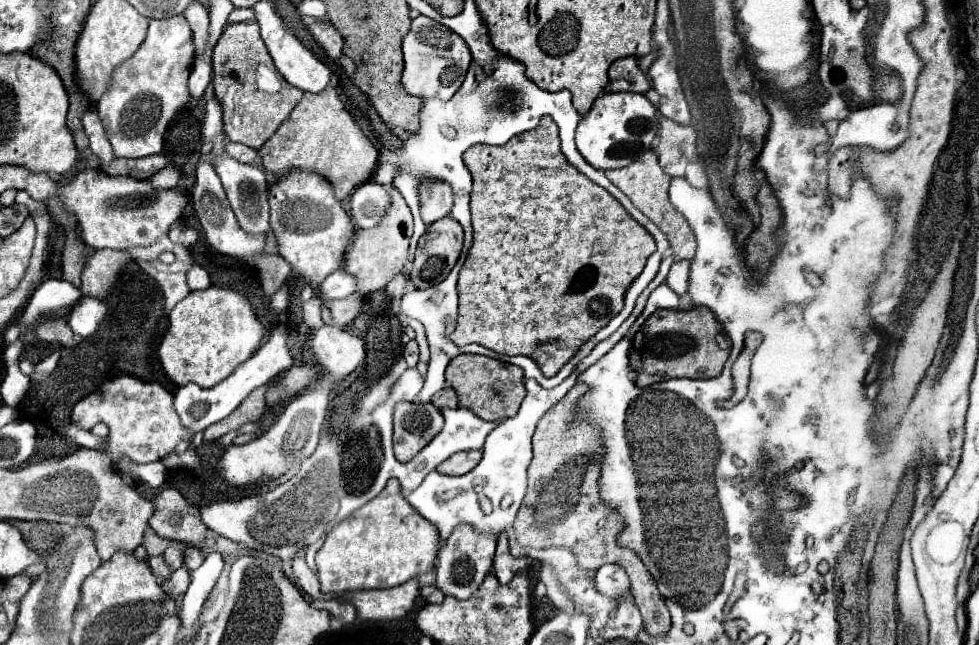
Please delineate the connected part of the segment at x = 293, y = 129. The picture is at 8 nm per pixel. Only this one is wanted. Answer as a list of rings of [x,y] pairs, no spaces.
[[[327,87],[321,93],[305,93],[295,105],[291,117],[273,133],[269,141],[265,141],[261,151],[265,153],[263,167],[275,177],[281,177],[291,169],[317,173],[333,185],[335,197],[339,201],[369,181],[379,155],[353,117],[347,113],[333,87]]]

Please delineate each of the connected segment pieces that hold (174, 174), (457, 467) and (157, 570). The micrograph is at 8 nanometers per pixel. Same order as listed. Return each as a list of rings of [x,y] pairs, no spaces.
[[[167,165],[165,169],[161,169],[159,173],[155,173],[149,179],[149,183],[159,187],[159,189],[171,189],[171,187],[177,185],[177,181],[179,181],[179,171],[175,167],[171,167],[171,165]]]
[[[463,451],[463,453],[455,453],[453,457],[449,457],[447,461],[443,461],[437,471],[445,473],[445,475],[465,475],[467,471],[471,471],[477,463],[481,461],[481,451]]]
[[[151,557],[151,559],[149,559],[149,567],[151,567],[153,573],[159,577],[159,581],[171,577],[171,573],[173,573],[173,571],[167,567],[167,563],[165,563],[163,557]]]

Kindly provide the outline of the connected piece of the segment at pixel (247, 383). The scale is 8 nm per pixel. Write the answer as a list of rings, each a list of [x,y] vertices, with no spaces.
[[[279,325],[269,341],[265,345],[259,347],[257,353],[253,353],[251,359],[247,359],[245,363],[241,363],[227,379],[223,379],[221,383],[217,383],[215,387],[211,389],[201,389],[199,385],[195,383],[187,383],[183,387],[177,389],[175,393],[175,411],[181,419],[181,425],[185,429],[189,429],[189,435],[193,437],[195,433],[199,431],[205,431],[209,425],[225,419],[235,407],[239,407],[239,403],[257,387],[261,385],[267,385],[277,373],[281,373],[283,369],[289,369],[293,365],[293,359],[291,359],[291,353],[287,349],[287,331],[283,325]]]

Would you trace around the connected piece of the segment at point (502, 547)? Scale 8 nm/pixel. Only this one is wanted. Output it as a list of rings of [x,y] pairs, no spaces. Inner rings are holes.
[[[501,533],[499,543],[497,543],[497,553],[495,553],[495,561],[493,561],[493,573],[497,575],[499,583],[509,583],[513,579],[513,575],[517,571],[521,571],[523,567],[529,565],[527,557],[513,557],[509,553],[509,541],[507,541],[507,533]]]

